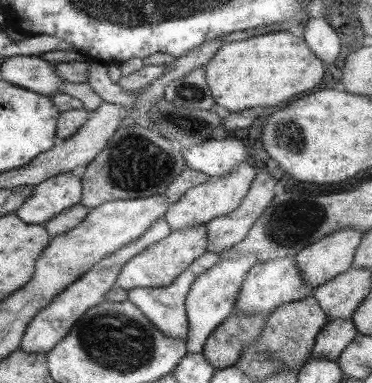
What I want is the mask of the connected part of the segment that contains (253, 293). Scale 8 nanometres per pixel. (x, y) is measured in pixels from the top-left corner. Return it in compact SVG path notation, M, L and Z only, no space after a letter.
M293 257L256 263L246 272L240 284L234 307L236 313L269 314L277 306L288 304L310 296L310 287L304 285Z

